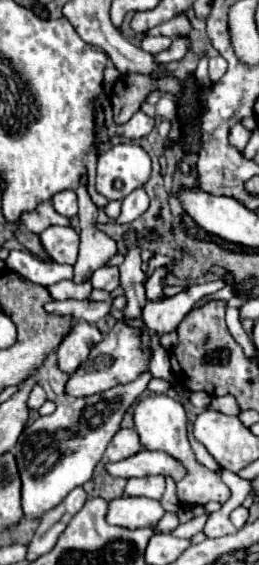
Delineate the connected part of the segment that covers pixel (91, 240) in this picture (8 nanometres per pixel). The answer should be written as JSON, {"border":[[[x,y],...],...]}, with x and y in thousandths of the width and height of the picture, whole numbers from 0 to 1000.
{"border":[[[317,313],[301,335],[301,388],[309,388],[309,451],[286,469],[286,497],[347,497],[355,483],[448,451],[448,430],[417,416],[371,405],[378,366],[355,359],[332,338],[332,313]]]}

